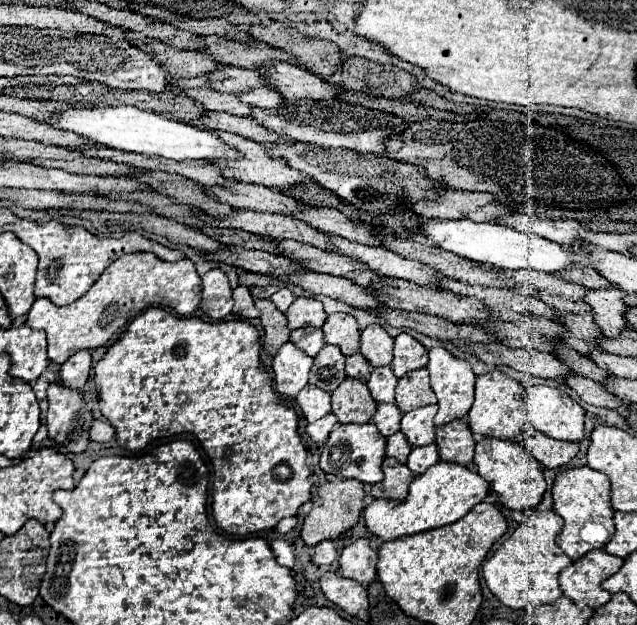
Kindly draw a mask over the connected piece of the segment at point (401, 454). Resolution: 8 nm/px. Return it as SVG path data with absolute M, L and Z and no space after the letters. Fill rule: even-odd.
M397 432L397 434L387 438L387 456L389 458L395 458L397 462L407 464L409 452L411 452L411 446L409 446L409 442L407 442L403 432Z

